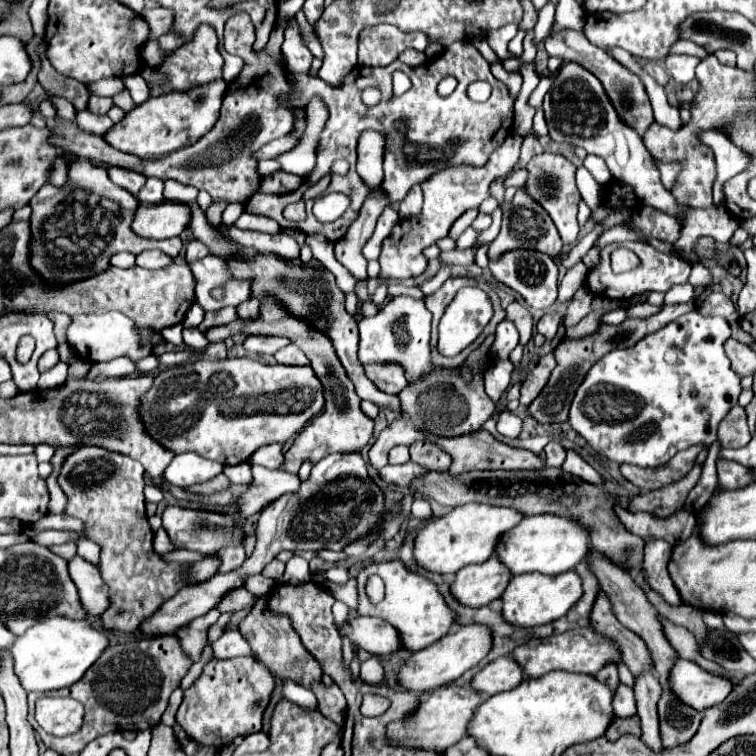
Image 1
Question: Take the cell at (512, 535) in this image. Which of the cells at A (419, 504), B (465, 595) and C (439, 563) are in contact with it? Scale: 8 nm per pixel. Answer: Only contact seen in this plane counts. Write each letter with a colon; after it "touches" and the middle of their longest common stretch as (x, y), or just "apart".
A: apart
B: touches (503, 564)
C: touches (502, 534)

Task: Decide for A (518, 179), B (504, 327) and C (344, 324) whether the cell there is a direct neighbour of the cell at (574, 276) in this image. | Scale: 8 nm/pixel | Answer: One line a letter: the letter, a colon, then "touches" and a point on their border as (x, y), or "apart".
A: apart
B: apart
C: apart

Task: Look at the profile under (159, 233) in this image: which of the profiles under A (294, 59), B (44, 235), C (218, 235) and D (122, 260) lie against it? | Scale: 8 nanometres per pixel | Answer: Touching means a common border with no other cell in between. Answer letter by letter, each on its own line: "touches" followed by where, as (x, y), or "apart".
A: apart
B: touches (145, 237)
C: touches (189, 214)
D: apart

